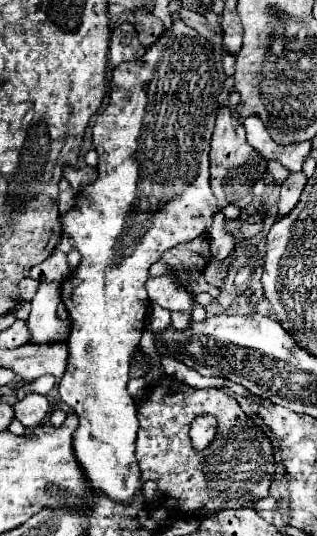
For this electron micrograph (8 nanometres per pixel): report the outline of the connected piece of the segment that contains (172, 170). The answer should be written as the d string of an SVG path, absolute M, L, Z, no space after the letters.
M177 17L171 25L169 35L161 35L151 47L147 47L145 55L141 57L141 61L129 61L123 63L121 69L113 71L113 79L111 79L111 95L109 95L109 105L105 107L103 113L97 115L95 127L93 127L93 145L95 151L99 153L99 165L97 165L97 181L87 185L79 195L75 205L65 213L65 235L71 237L73 247L81 253L81 263L77 265L77 269L61 283L61 299L69 311L69 319L71 319L71 335L67 339L69 345L69 363L67 363L67 373L63 375L63 379L59 381L59 395L61 399L79 415L79 429L75 431L73 437L73 445L75 445L75 455L79 457L79 463L83 465L85 473L87 473L87 481L95 483L97 489L103 489L103 493L107 493L111 499L115 501L131 501L131 497L137 493L139 489L139 467L135 461L135 437L137 437L137 429L139 429L139 421L137 421L137 409L135 409L135 401L133 397L127 393L127 381L129 381L129 371L127 371L127 361L131 357L133 345L139 343L143 327L145 327L145 319L147 319L147 309L149 309L149 299L147 299L147 291L145 291L145 281L149 279L149 267L159 261L161 253L167 251L169 247L183 243L183 241L191 241L195 237L199 237L201 233L209 233L211 229L211 215L215 211L219 211L215 195L209 187L209 141L213 135L213 125L215 125L215 115L219 109L219 95L223 91L223 83L219 79L219 71L217 71L217 63L215 63L215 55L213 55L213 45L201 37L195 29L191 29L181 17Z

